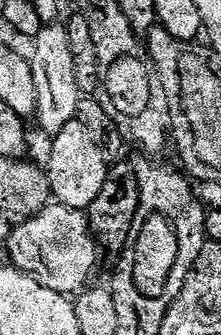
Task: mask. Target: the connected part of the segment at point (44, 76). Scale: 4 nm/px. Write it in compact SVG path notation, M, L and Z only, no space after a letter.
M52 23L42 27L41 33L32 41L33 56L31 63L33 66L33 77L35 78L35 90L37 91L37 114L36 123L41 123L41 128L48 134L56 134L63 130L72 120L77 118L77 104L82 100L83 93L75 82L75 58L71 58L71 42L69 41L68 27L60 23Z

